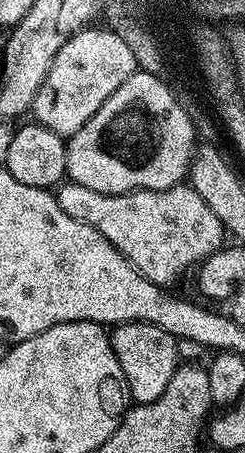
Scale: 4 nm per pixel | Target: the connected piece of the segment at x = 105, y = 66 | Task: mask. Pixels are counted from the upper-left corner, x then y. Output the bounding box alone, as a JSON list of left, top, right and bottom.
[33,26,135,138]

